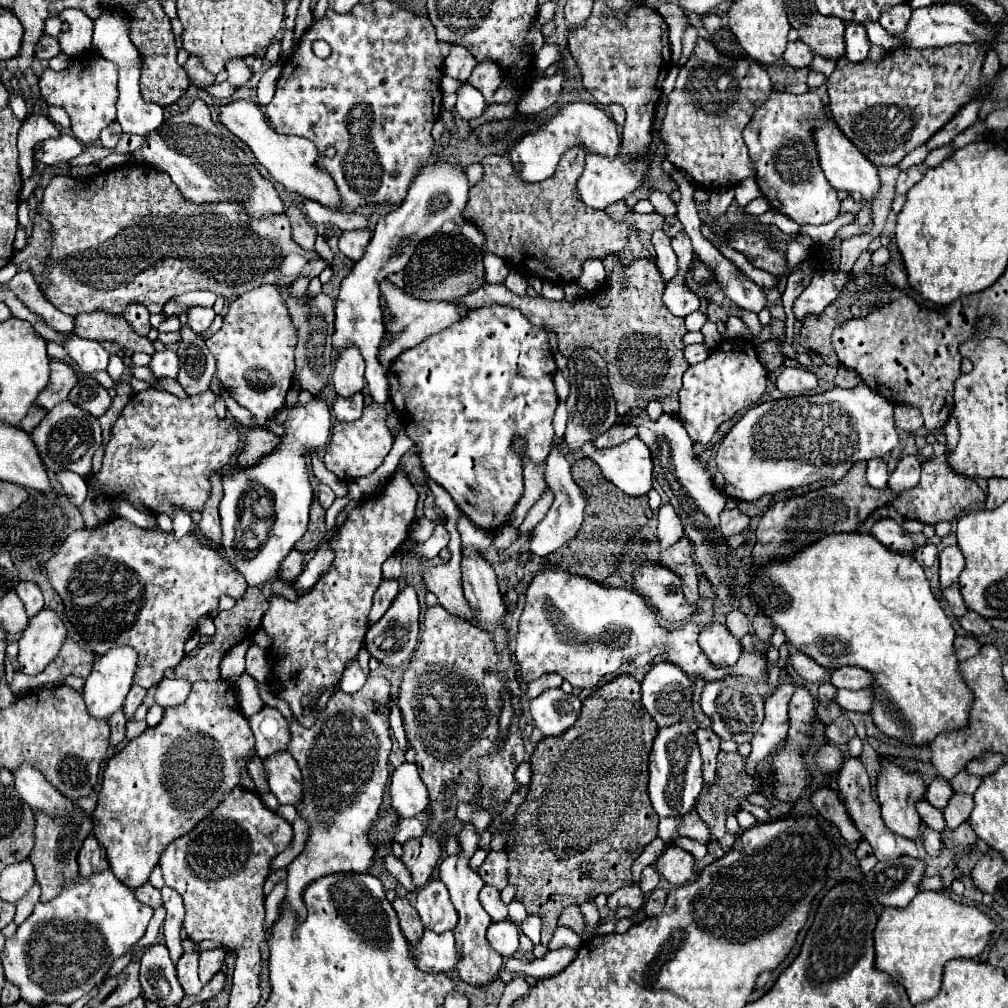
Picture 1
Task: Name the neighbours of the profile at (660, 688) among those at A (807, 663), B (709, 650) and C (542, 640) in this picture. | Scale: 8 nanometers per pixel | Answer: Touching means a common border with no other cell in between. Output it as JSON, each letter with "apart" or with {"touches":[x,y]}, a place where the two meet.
{"A":"apart","B":"apart","C":{"touches":[679,666]}}

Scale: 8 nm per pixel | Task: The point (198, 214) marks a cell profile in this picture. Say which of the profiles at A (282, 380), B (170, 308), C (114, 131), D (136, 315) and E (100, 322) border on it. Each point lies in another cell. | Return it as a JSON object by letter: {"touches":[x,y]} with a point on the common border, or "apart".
{"A":{"touches":[252,289]},"B":{"touches":[188,291]},"C":"apart","D":{"touches":[137,303]},"E":{"touches":[102,311]}}

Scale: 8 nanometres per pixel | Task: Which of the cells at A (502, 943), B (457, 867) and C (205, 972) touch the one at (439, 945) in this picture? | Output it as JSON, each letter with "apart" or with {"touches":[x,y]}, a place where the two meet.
{"A":"apart","B":{"touches":[455,948]},"C":"apart"}

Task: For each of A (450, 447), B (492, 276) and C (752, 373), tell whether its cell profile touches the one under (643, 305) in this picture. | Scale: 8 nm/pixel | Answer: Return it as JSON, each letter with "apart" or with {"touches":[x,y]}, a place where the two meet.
{"A":{"touches":[512,307]},"B":{"touches":[494,283]},"C":{"touches":[680,390]}}

